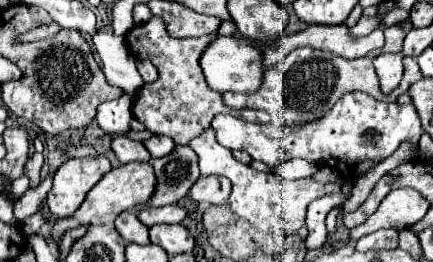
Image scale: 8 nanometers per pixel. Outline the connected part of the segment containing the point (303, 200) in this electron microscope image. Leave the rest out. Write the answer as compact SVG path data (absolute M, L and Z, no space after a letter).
M208 128L204 134L196 136L190 142L190 148L198 154L200 158L200 172L202 176L208 174L220 174L226 176L232 182L232 194L230 194L230 208L234 214L238 214L240 218L248 220L252 226L256 226L258 230L266 232L266 234L280 234L280 236L288 236L288 234L296 234L306 220L306 208L314 198L332 194L332 192L346 192L352 188L350 182L334 182L334 184L320 184L314 178L302 178L302 180L284 180L278 174L264 174L254 170L252 166L246 166L242 162L238 162L232 152L228 152L228 148L220 146L216 142L216 136L212 132L212 128Z

